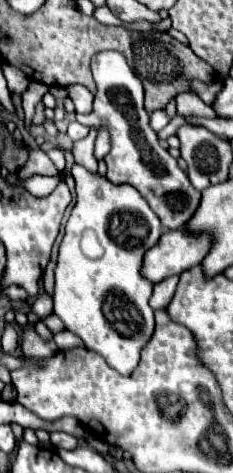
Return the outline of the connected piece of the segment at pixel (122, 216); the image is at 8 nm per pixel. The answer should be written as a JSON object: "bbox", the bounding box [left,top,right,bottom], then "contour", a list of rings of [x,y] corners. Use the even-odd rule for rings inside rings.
{"bbox":[54,165,162,375],"contour":[[[74,165],[70,173],[76,181],[76,205],[66,223],[66,235],[58,251],[58,265],[54,271],[54,313],[64,321],[68,331],[78,335],[88,349],[100,353],[110,367],[122,375],[130,375],[140,363],[140,349],[154,333],[154,311],[148,305],[152,283],[144,281],[142,277],[142,259],[144,253],[158,243],[162,235],[162,223],[132,185],[114,185],[106,177],[100,177],[98,173],[94,175],[80,165]],[[88,229],[98,235],[102,245],[102,255],[96,259],[86,257],[80,247],[82,235]]]}

